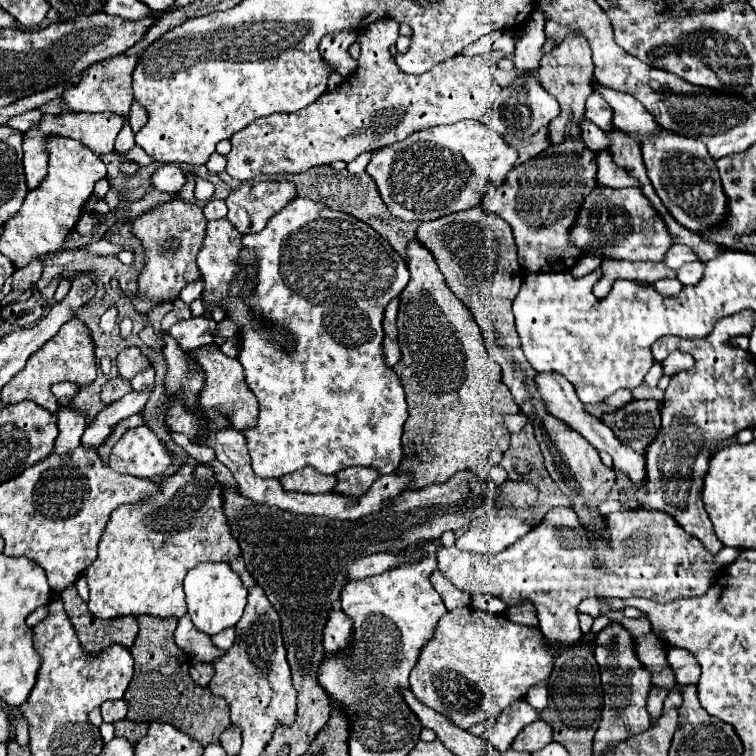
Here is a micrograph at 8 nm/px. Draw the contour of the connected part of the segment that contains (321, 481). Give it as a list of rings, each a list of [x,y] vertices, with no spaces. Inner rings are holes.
[[[304,466],[292,474],[282,476],[280,484],[288,492],[320,494],[320,492],[332,492],[332,488],[336,486],[336,476],[326,476],[314,470],[312,466]]]

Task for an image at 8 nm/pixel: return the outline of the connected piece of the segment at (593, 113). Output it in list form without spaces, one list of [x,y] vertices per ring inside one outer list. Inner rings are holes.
[[[594,90],[592,92],[592,96],[586,100],[586,118],[592,122],[592,124],[596,124],[600,130],[604,130],[604,132],[610,132],[612,128],[614,128],[614,124],[612,124],[612,108],[610,108],[610,104],[606,104],[606,100],[600,96],[600,92],[598,90]]]

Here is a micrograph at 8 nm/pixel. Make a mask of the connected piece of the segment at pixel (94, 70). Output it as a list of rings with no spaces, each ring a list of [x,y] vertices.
[[[114,56],[110,60],[92,64],[88,72],[82,72],[80,80],[66,90],[64,102],[68,110],[72,112],[114,112],[118,116],[128,116],[130,106],[132,106],[132,70],[136,58],[126,58],[126,56]]]

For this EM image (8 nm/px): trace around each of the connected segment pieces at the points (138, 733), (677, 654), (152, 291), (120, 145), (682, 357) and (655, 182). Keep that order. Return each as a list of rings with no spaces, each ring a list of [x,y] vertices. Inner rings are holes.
[[[126,718],[114,722],[114,728],[116,728],[116,736],[130,740],[130,744],[136,744],[148,732],[146,722],[132,722],[132,720],[126,720]]]
[[[670,648],[668,650],[668,664],[674,668],[678,684],[696,684],[698,682],[700,668],[698,668],[698,662],[694,660],[694,656],[690,656],[690,652]]]
[[[176,198],[170,202],[160,202],[158,206],[150,208],[148,212],[140,214],[132,222],[132,234],[144,248],[144,268],[138,276],[138,294],[150,298],[154,302],[160,300],[174,300],[178,298],[180,290],[198,280],[200,268],[196,264],[196,256],[202,248],[206,236],[208,220],[202,214],[202,208],[184,200]]]
[[[122,128],[120,134],[118,134],[118,138],[116,138],[116,142],[114,142],[114,152],[124,154],[130,148],[134,148],[134,144],[136,144],[134,142],[134,132],[130,128]]]
[[[672,352],[664,360],[664,374],[674,374],[676,370],[688,370],[694,364],[694,358],[686,352]]]
[[[666,130],[666,136],[658,136],[658,140],[642,144],[642,156],[656,194],[672,218],[684,228],[702,232],[706,228],[720,226],[728,218],[728,196],[724,194],[716,164],[702,142]]]

